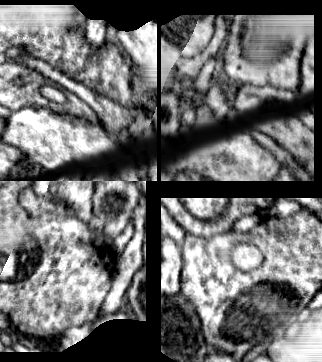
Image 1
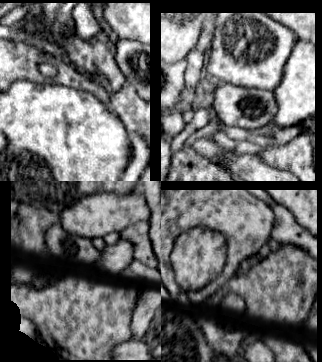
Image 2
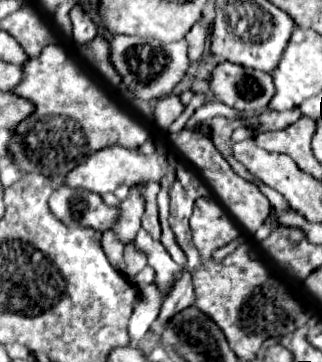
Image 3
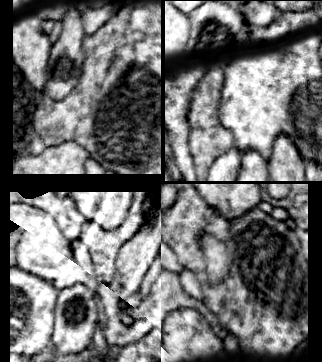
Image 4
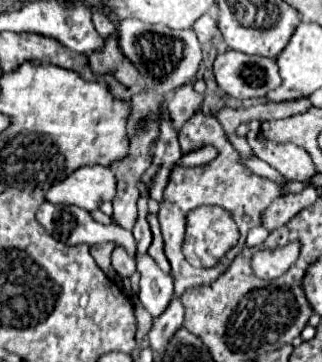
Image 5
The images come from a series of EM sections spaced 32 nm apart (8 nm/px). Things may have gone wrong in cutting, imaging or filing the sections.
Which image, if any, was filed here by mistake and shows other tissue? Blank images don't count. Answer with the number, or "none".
none

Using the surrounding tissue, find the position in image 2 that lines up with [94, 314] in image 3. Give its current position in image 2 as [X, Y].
[100, 300]

